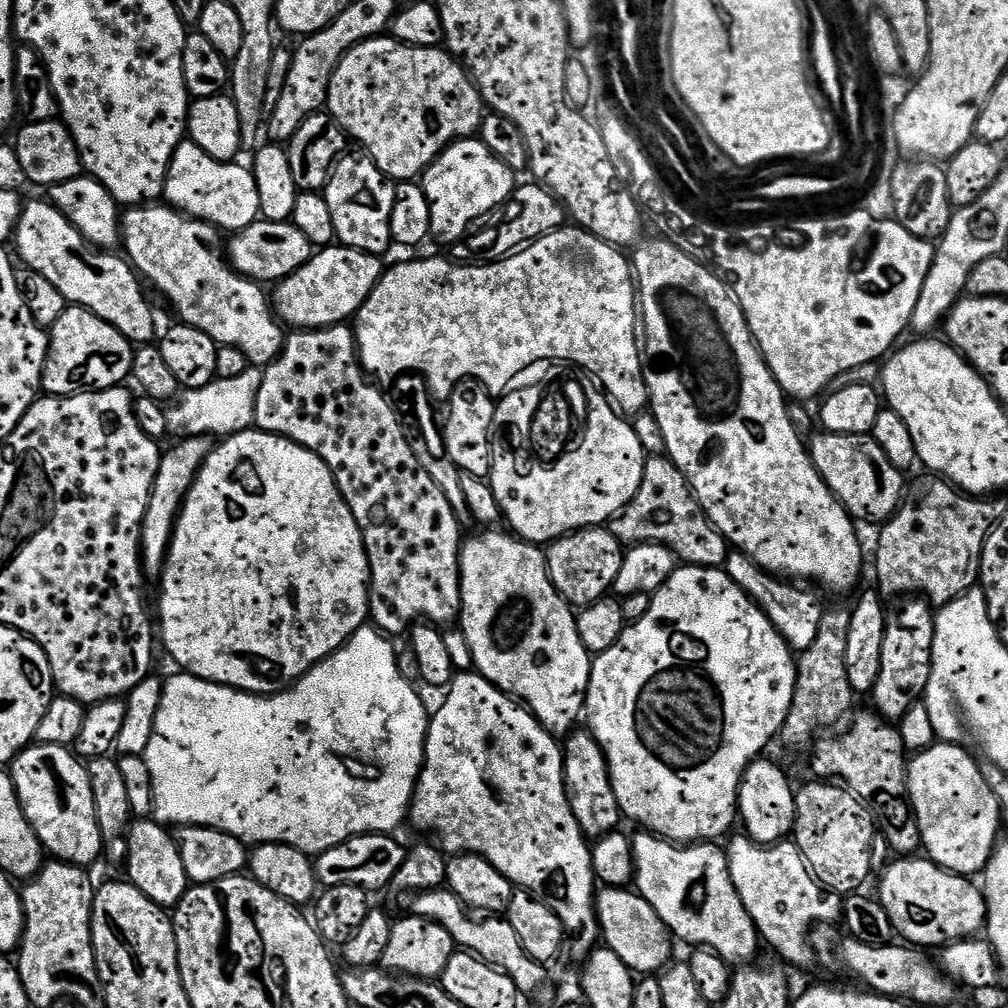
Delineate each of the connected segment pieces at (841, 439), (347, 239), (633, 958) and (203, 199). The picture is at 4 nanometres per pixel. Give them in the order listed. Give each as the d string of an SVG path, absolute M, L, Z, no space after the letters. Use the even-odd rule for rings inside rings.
M821 431L811 437L810 455L828 489L840 499L844 509L857 521L889 520L906 495L905 473L898 471L890 458L886 458L886 454L871 435L855 436Z
M345 154L336 161L332 177L322 194L326 198L326 206L330 206L330 215L334 217L336 240L343 247L383 257L384 251L393 247L390 214L394 210L396 184L382 170L378 170L371 156L359 155Z
M605 887L597 895L595 910L596 919L600 921L603 943L610 950L614 950L614 954L618 954L618 958L622 958L622 962L626 962L626 966L632 969L633 973L656 974L669 967L670 961L673 959L671 956L674 937L662 922L662 918L658 918L658 914L654 914L654 906L650 906L650 902L643 900L639 892L628 888Z
M184 139L175 148L164 183L163 199L176 211L206 221L217 229L237 232L259 219L261 203L257 182L251 169L238 162L210 158L191 139Z

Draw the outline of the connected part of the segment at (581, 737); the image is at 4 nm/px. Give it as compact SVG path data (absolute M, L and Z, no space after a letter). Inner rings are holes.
M576 730L563 741L562 751L564 785L568 791L570 810L574 810L574 818L578 818L580 829L589 838L599 838L617 831L621 827L622 813L618 806L618 798L614 794L608 760L604 751L600 749L600 744L592 737L591 732Z

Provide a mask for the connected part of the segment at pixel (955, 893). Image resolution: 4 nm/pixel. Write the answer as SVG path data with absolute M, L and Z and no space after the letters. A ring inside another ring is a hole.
M896 858L896 861L885 870L884 877L880 880L878 899L886 910L890 922L896 925L897 933L901 937L905 936L903 939L909 945L919 946L924 950L932 950L928 948L940 950L953 940L971 940L979 937L985 931L987 922L987 906L983 891L977 885L975 888L969 877L939 868L933 860L916 859L920 858Z

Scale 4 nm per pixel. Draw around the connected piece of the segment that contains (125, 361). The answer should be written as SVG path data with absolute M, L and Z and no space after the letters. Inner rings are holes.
M65 307L48 338L42 388L50 396L75 396L77 392L101 392L125 383L132 375L134 345L117 328L90 310Z

